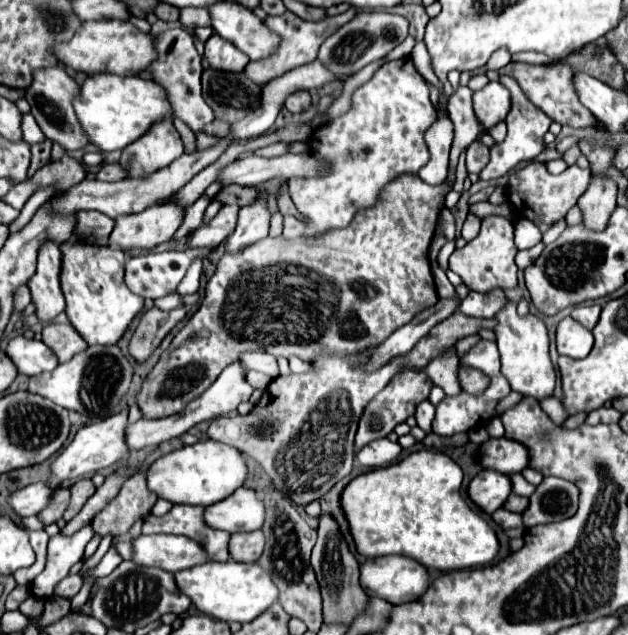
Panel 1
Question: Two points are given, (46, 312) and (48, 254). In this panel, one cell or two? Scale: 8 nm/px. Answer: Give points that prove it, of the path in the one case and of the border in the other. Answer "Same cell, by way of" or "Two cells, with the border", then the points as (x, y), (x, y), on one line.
Same cell, by way of (55, 294), (45, 259)

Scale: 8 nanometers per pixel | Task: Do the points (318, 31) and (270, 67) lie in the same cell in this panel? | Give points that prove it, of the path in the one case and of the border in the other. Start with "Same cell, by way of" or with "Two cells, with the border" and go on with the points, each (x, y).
Same cell, by way of (297, 38), (282, 58)

